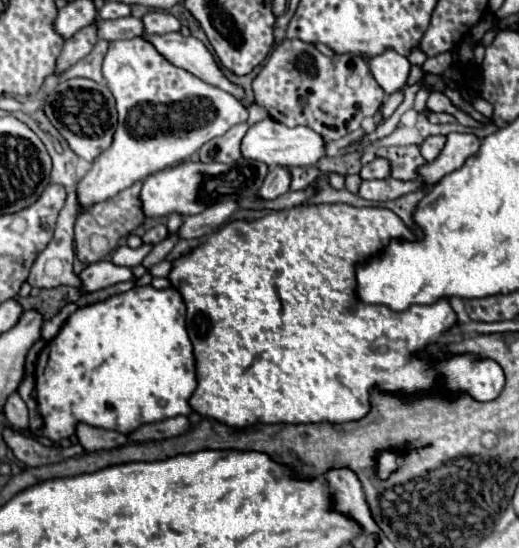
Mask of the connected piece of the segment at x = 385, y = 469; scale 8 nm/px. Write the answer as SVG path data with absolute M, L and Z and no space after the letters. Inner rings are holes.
M403 446L403 448L399 448L397 452L393 452L393 450L381 452L381 458L379 458L379 476L381 476L381 478L387 478L387 476L397 468L397 456L403 454L403 452L409 452L409 448Z

